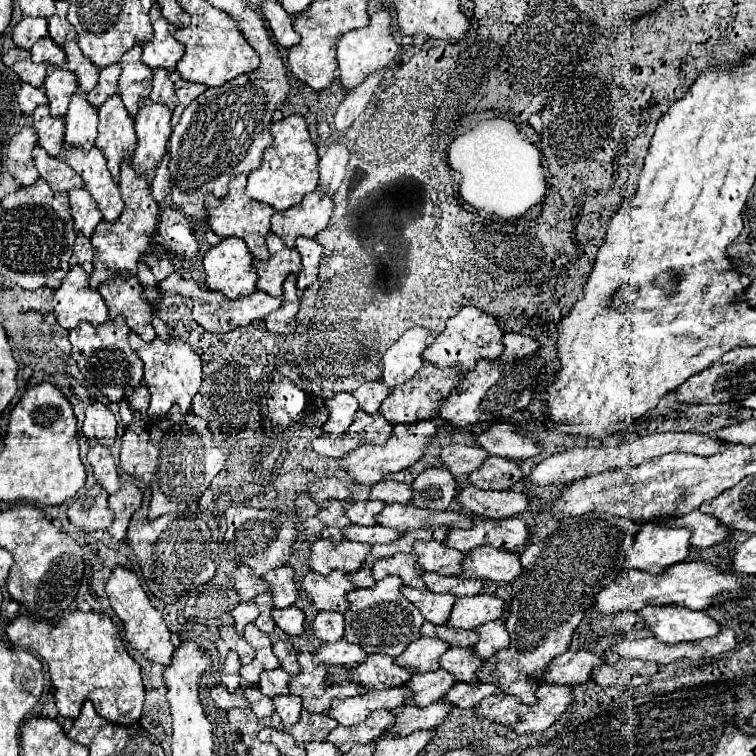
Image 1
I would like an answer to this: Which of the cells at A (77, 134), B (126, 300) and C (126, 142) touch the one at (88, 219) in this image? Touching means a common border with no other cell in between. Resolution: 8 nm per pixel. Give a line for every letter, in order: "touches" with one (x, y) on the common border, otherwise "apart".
A: apart
B: apart
C: apart

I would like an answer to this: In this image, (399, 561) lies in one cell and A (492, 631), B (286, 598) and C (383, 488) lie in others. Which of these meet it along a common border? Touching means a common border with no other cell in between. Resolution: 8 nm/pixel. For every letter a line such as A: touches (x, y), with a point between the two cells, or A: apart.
A: apart
B: apart
C: apart

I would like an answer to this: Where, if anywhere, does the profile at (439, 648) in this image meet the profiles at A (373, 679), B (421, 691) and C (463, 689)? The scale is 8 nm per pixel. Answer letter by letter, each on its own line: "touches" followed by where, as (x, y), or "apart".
A: touches (402, 667)
B: touches (426, 672)
C: apart

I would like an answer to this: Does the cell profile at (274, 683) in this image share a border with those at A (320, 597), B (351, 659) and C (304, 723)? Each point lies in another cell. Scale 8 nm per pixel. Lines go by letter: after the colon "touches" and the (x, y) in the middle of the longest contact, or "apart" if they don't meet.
A: apart
B: apart
C: apart

